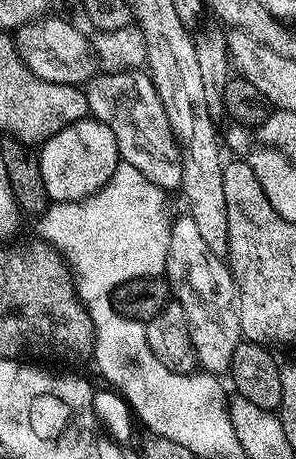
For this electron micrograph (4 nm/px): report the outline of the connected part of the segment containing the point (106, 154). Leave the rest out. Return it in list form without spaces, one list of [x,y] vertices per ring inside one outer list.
[[[92,118],[77,120],[74,124],[68,124],[66,128],[59,130],[59,134],[40,145],[39,155],[43,178],[49,185],[49,195],[57,200],[83,200],[92,192],[97,192],[109,181],[111,174],[115,174],[119,163],[115,134],[111,134],[111,130],[103,122]]]

